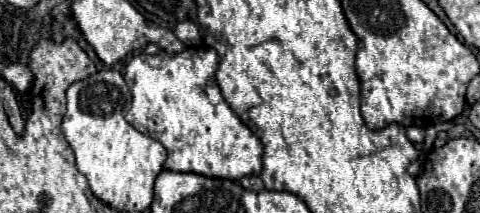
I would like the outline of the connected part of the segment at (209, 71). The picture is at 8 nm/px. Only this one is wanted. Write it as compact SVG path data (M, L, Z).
M191 46L179 54L159 50L157 54L137 54L129 60L125 68L125 82L131 90L133 104L127 112L127 122L139 132L155 138L167 148L165 168L173 172L193 172L207 178L239 180L243 176L259 176L263 160L261 140L235 116L235 112L225 102L215 72L219 66L219 54L209 46Z

